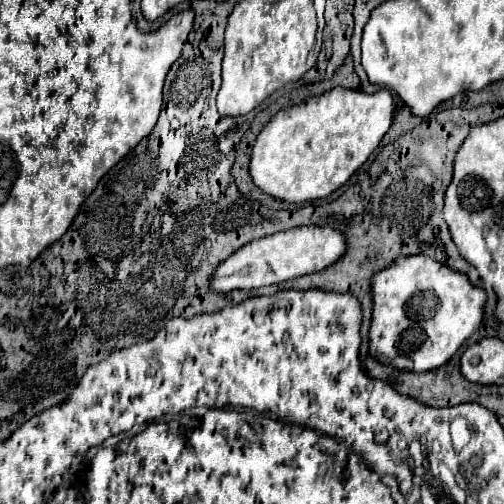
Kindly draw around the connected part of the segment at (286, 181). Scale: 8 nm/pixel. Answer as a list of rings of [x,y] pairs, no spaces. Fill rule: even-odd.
[[[332,89],[320,97],[310,99],[304,105],[294,105],[286,111],[280,111],[258,135],[252,161],[250,161],[250,175],[256,187],[264,193],[278,197],[286,203],[308,203],[316,199],[328,197],[340,185],[348,181],[348,177],[372,155],[372,151],[380,145],[382,137],[390,129],[396,105],[390,91],[382,89],[378,93],[364,93],[356,89]]]

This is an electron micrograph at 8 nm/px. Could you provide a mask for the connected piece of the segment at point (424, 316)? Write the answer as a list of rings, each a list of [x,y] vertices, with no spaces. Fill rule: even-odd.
[[[410,255],[396,259],[372,279],[372,327],[370,327],[370,355],[398,371],[434,371],[446,365],[456,351],[480,329],[484,319],[486,291],[474,287],[464,273],[456,273],[446,265],[436,263],[424,255]]]

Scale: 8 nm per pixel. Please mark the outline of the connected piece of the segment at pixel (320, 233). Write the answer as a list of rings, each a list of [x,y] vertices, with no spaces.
[[[314,225],[294,227],[246,243],[216,267],[210,283],[214,291],[224,291],[224,293],[230,293],[234,289],[250,291],[258,287],[268,287],[274,283],[282,283],[286,279],[318,273],[330,267],[330,263],[342,259],[342,251],[346,251],[346,239],[342,239],[342,231],[334,231],[332,227],[314,227]]]

